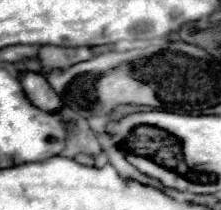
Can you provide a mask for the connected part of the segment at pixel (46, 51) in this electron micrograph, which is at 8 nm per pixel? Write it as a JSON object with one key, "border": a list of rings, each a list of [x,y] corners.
{"border":[[[35,45],[37,55],[45,71],[67,69],[81,59],[89,59],[92,52],[87,47],[57,47],[57,45]]]}

